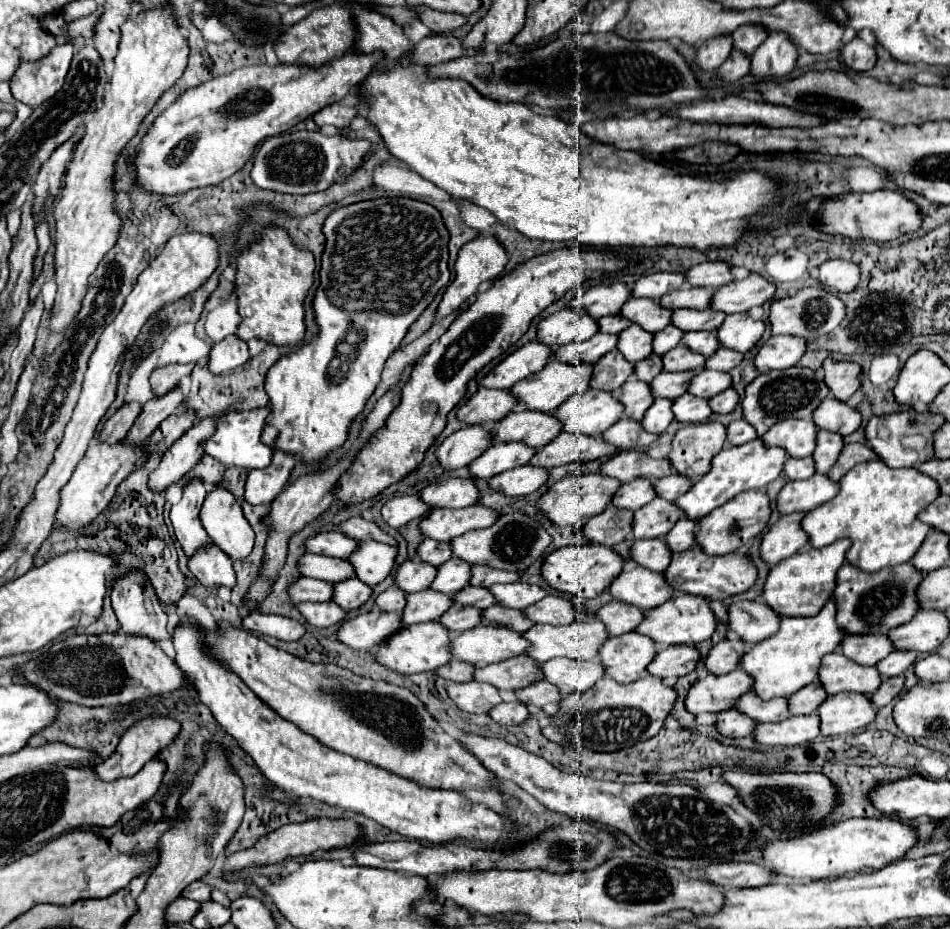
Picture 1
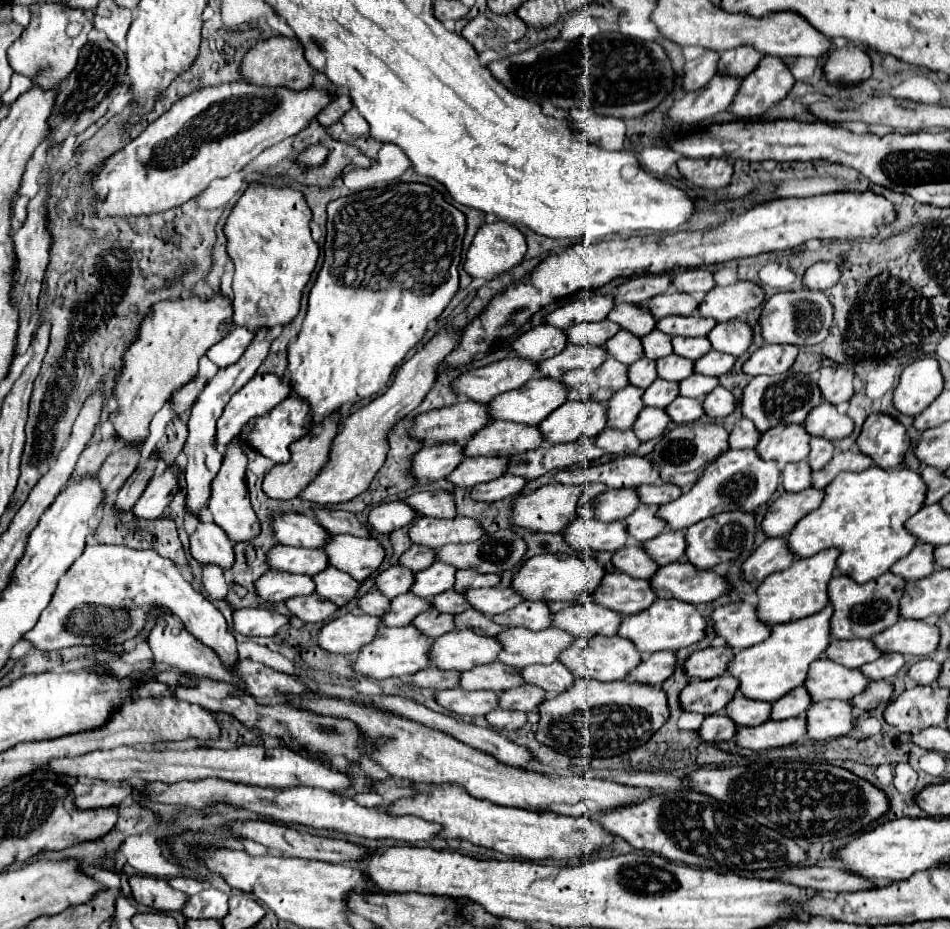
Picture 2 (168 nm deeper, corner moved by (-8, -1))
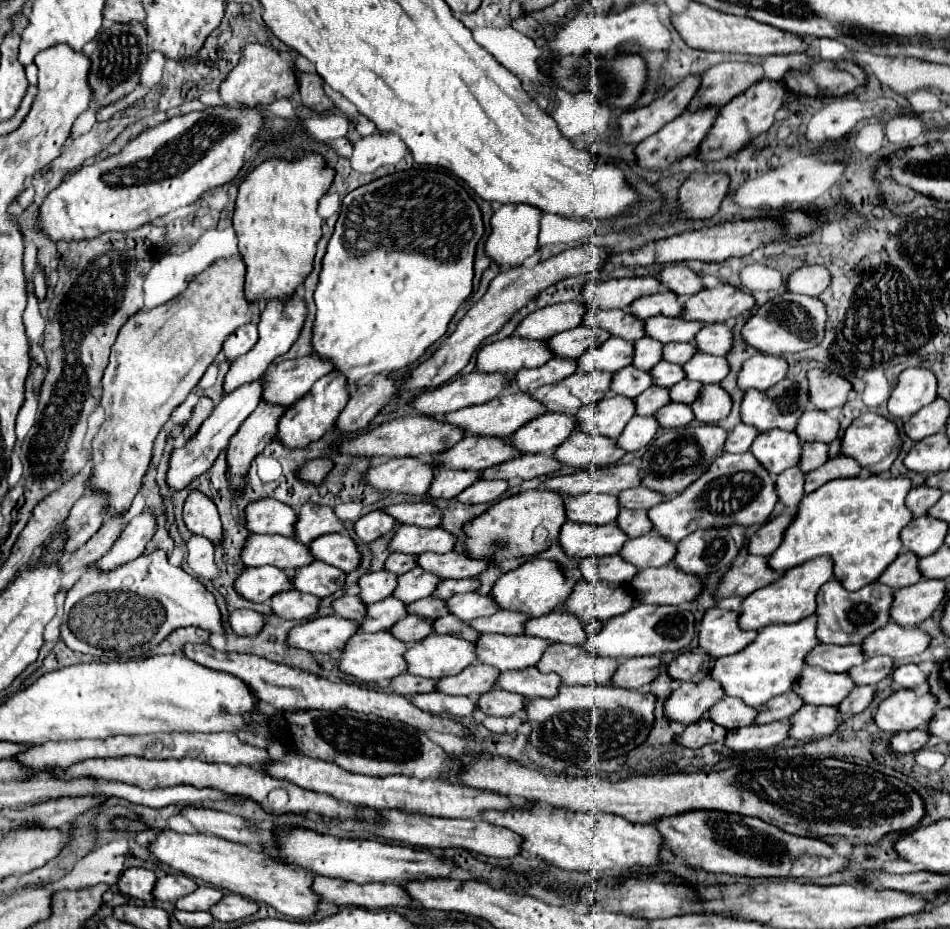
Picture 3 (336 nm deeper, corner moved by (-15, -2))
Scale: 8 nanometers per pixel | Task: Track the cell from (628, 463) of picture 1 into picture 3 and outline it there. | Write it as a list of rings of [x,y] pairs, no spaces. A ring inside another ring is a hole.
[[[614,464],[614,466],[604,466],[604,468],[594,468],[594,470],[578,470],[574,474],[564,474],[564,476],[552,476],[544,482],[548,490],[556,488],[570,488],[570,492],[560,492],[564,496],[568,494],[584,494],[584,492],[606,492],[606,494],[620,494],[620,490],[636,488],[640,486],[640,468],[634,464]]]

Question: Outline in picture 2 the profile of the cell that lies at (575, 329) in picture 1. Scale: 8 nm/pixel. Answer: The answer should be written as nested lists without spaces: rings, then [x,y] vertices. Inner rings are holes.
[[[539,325],[523,333],[511,343],[515,357],[527,359],[531,363],[541,363],[567,347],[563,329],[553,329],[551,325]]]

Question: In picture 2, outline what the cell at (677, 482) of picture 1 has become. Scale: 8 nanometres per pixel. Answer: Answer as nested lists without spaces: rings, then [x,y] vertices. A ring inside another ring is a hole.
[[[653,483],[653,485],[639,485],[637,489],[639,503],[645,505],[665,505],[681,495],[681,489],[677,485],[665,485],[665,483]]]

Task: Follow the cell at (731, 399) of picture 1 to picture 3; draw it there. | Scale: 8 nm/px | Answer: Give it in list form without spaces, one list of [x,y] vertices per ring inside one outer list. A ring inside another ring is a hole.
[[[720,384],[702,386],[700,396],[692,404],[694,416],[698,422],[704,424],[718,424],[724,420],[732,410],[732,398]]]

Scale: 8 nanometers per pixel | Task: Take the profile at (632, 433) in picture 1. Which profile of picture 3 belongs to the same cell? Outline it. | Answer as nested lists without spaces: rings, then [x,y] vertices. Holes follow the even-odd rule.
[[[576,430],[572,438],[568,438],[562,446],[554,450],[554,456],[574,468],[584,468],[586,464],[600,464],[608,466],[618,462],[626,450],[620,450],[616,446],[614,438],[602,438],[602,436],[592,436],[586,432]]]

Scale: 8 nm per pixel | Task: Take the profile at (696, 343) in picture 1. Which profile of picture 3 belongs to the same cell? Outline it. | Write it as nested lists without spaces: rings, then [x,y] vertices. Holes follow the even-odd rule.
[[[682,342],[664,344],[664,360],[680,366],[684,366],[684,362],[688,362],[696,352],[698,352],[696,344],[682,344]]]

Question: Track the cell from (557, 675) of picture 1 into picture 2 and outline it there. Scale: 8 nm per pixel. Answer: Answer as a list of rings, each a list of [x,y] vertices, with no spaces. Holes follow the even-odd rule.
[[[559,661],[549,665],[529,665],[529,667],[523,667],[519,673],[525,683],[541,687],[549,695],[561,693],[561,689],[567,689],[575,681],[569,669],[565,669],[565,665],[561,665]]]

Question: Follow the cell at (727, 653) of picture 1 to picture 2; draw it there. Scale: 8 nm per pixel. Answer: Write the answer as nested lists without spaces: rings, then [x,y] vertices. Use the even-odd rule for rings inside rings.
[[[716,637],[706,649],[695,651],[683,663],[683,669],[689,677],[699,679],[713,679],[727,671],[729,661],[733,659],[733,651],[729,649],[726,641]]]

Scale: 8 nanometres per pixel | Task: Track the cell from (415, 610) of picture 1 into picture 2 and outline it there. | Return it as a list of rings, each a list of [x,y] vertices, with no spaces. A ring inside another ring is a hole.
[[[403,593],[395,599],[391,599],[391,607],[387,613],[381,615],[381,623],[385,627],[403,627],[409,625],[409,621],[417,615],[431,609],[427,599],[413,597],[413,593]]]

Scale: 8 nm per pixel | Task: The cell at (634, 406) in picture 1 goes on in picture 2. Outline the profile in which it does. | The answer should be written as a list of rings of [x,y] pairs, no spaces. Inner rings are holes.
[[[627,385],[625,389],[619,389],[607,403],[607,426],[605,429],[631,429],[633,421],[637,419],[637,413],[643,409],[641,401],[641,389],[633,389],[633,385]]]

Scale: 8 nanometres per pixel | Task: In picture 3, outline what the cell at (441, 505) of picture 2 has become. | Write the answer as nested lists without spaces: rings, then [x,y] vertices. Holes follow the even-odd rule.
[[[428,500],[400,502],[400,504],[384,508],[384,512],[394,516],[400,524],[412,524],[412,526],[422,526],[422,528],[440,526],[440,508]]]

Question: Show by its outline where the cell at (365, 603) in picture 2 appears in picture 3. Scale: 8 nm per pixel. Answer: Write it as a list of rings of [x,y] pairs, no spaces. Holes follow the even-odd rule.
[[[342,596],[334,604],[334,614],[348,618],[348,620],[364,620],[366,614],[366,602],[360,602],[360,596]]]

